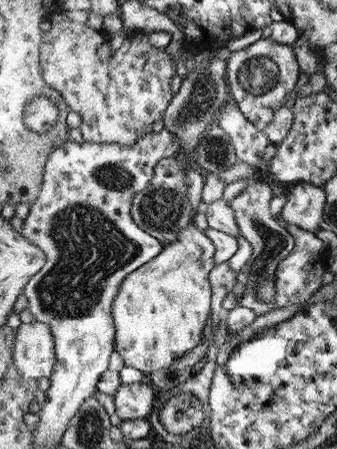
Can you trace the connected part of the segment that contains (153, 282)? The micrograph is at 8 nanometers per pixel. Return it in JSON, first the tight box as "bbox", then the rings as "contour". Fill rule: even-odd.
{"bbox":[114,219,216,376],"contour":[[[192,219],[192,224],[182,232],[179,241],[166,244],[165,251],[159,257],[153,259],[147,267],[141,267],[141,270],[129,275],[114,304],[118,331],[116,349],[123,354],[127,367],[134,367],[148,376],[165,367],[171,367],[202,344],[201,335],[203,335],[203,329],[209,317],[209,305],[211,305],[209,303],[212,286],[210,275],[215,265],[213,253],[216,253],[216,245]]]}

